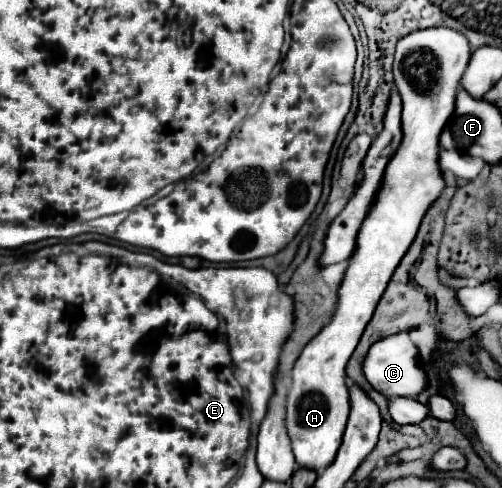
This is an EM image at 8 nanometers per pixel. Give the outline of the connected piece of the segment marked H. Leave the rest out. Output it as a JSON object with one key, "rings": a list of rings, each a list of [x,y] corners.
{"rings":[[[430,28],[430,30],[418,30],[408,34],[396,44],[396,58],[394,58],[394,82],[398,86],[398,92],[402,96],[402,146],[394,154],[394,158],[386,166],[382,190],[378,192],[378,198],[374,206],[370,208],[356,240],[356,252],[354,258],[350,260],[342,286],[340,286],[340,300],[334,318],[322,328],[322,332],[308,342],[308,346],[302,350],[300,358],[296,360],[292,368],[292,388],[286,398],[286,428],[290,436],[290,446],[292,454],[296,460],[298,468],[308,468],[308,470],[324,470],[330,466],[330,462],[336,458],[336,452],[342,444],[342,434],[344,426],[348,420],[350,412],[350,400],[348,400],[348,388],[346,388],[346,362],[352,356],[354,348],[358,346],[358,338],[362,336],[362,330],[366,328],[368,320],[374,314],[374,308],[386,290],[386,284],[406,254],[408,246],[412,244],[420,220],[426,214],[428,206],[438,198],[444,180],[438,168],[438,136],[448,120],[448,116],[454,110],[454,94],[460,82],[462,72],[466,70],[470,60],[470,46],[466,36],[462,36],[456,30],[448,28]]]}

